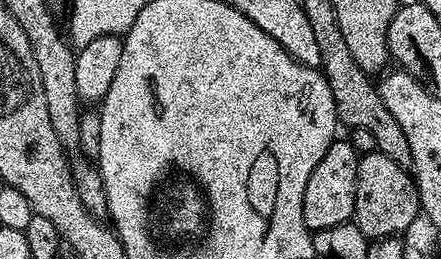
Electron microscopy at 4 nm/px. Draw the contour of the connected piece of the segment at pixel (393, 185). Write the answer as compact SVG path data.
M378 150L370 152L369 155L360 155L352 219L358 229L362 229L365 237L373 241L403 236L403 231L415 221L416 215L420 214L420 194L409 168L398 165L398 161L390 161L390 157Z

